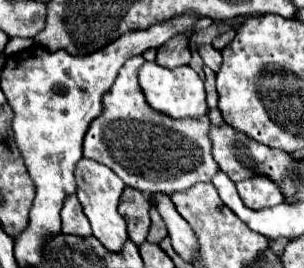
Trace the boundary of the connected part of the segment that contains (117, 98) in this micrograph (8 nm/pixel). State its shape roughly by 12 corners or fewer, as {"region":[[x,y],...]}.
{"region":[[130,58],[84,136],[84,158],[146,196],[218,172],[208,112],[174,120]]}

